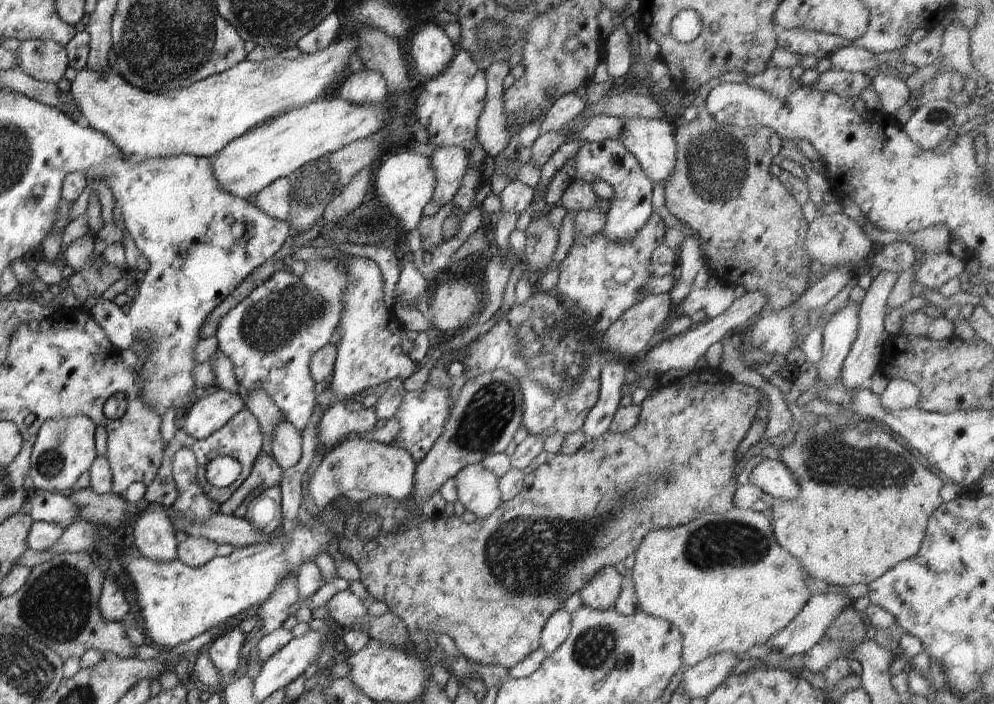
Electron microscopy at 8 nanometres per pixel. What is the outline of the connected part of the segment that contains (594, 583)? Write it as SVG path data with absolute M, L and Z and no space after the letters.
M614 567L602 568L580 590L579 596L583 605L600 612L615 608L624 587L622 582L624 577L618 574Z

